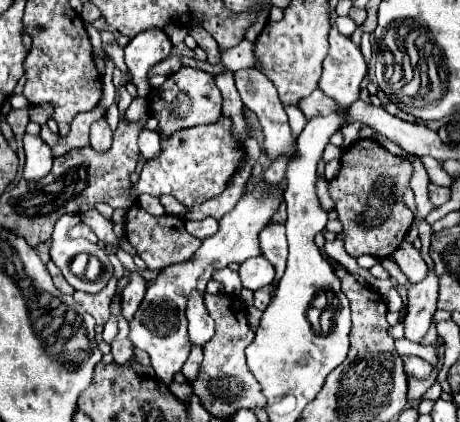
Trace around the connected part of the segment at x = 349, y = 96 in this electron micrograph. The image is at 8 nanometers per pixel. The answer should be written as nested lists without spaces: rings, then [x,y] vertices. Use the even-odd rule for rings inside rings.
[[[335,16],[331,18],[329,30],[329,54],[323,62],[323,76],[319,88],[333,98],[339,106],[351,106],[361,92],[361,80],[367,74],[367,64],[361,48],[345,36],[335,26]]]

